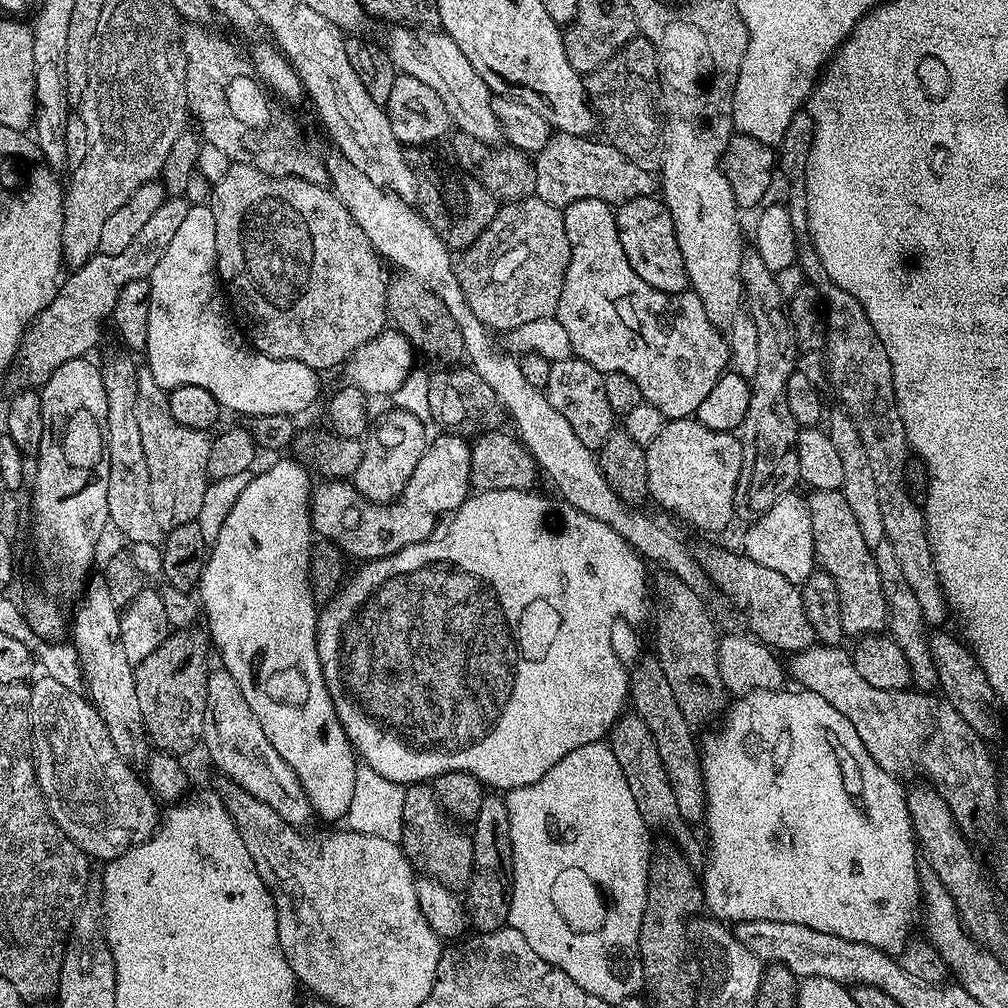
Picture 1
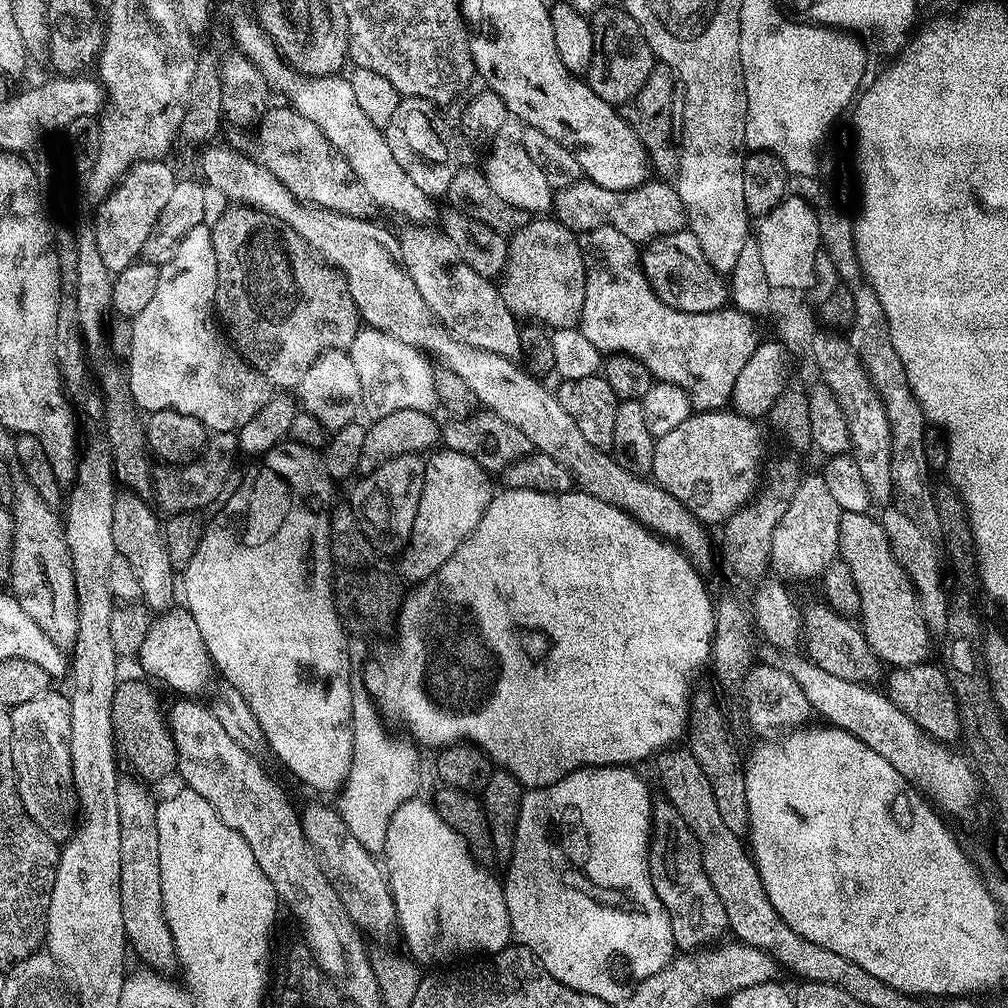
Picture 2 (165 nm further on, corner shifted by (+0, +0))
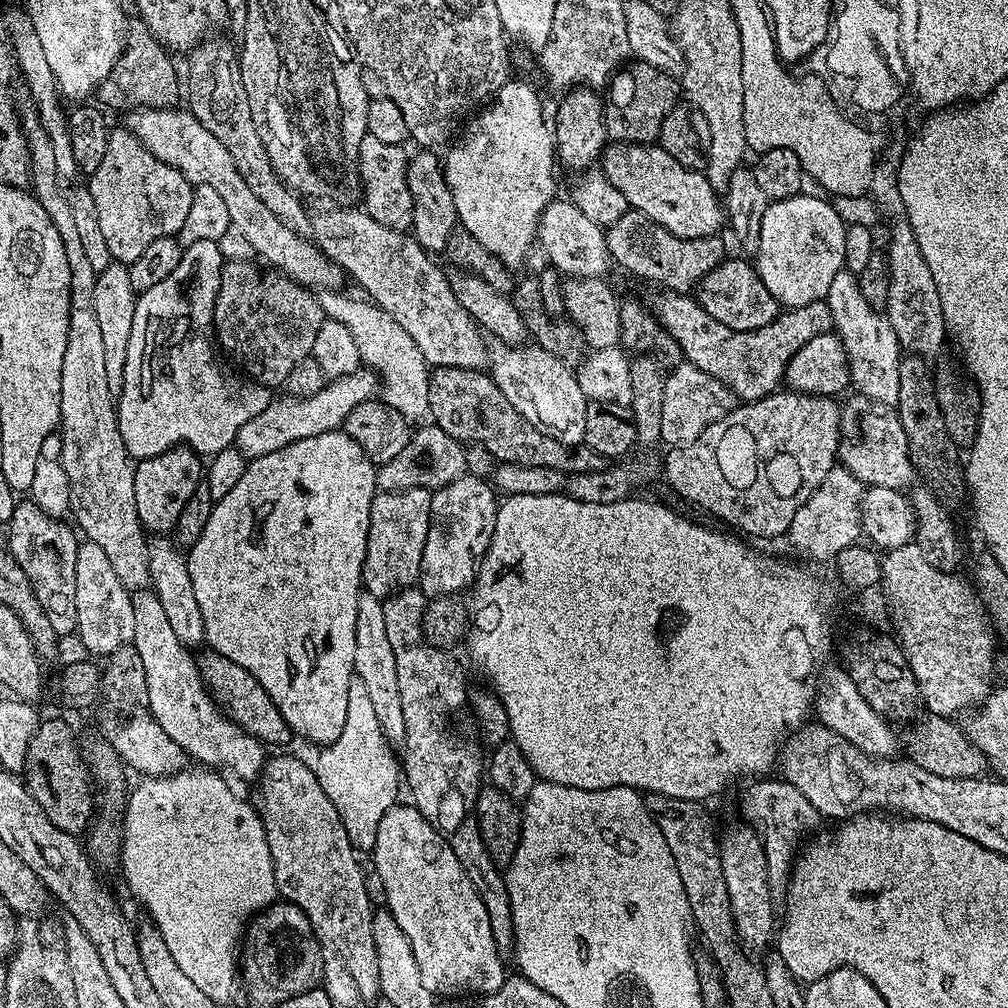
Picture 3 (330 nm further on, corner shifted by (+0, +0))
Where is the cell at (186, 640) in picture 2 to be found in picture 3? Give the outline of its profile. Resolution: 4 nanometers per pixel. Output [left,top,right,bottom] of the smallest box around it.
[198,650,294,746]

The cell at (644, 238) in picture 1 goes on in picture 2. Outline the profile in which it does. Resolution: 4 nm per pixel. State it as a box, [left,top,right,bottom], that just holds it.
[642,230,729,314]

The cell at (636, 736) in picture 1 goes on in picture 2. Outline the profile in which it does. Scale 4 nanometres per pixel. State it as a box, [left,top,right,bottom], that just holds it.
[648,798,729,954]

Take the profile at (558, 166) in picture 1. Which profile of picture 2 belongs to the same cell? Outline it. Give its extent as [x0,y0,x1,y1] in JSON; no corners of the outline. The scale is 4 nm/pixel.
[554,178,688,246]

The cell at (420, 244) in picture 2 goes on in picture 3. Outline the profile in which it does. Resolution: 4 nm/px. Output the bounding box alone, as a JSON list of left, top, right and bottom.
[490,346,590,446]

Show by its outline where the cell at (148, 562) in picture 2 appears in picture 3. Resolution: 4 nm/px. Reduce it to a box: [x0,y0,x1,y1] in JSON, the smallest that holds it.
[132,590,266,781]

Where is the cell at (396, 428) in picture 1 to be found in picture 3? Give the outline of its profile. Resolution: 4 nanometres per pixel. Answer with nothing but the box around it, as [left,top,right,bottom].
[363,488,432,598]

